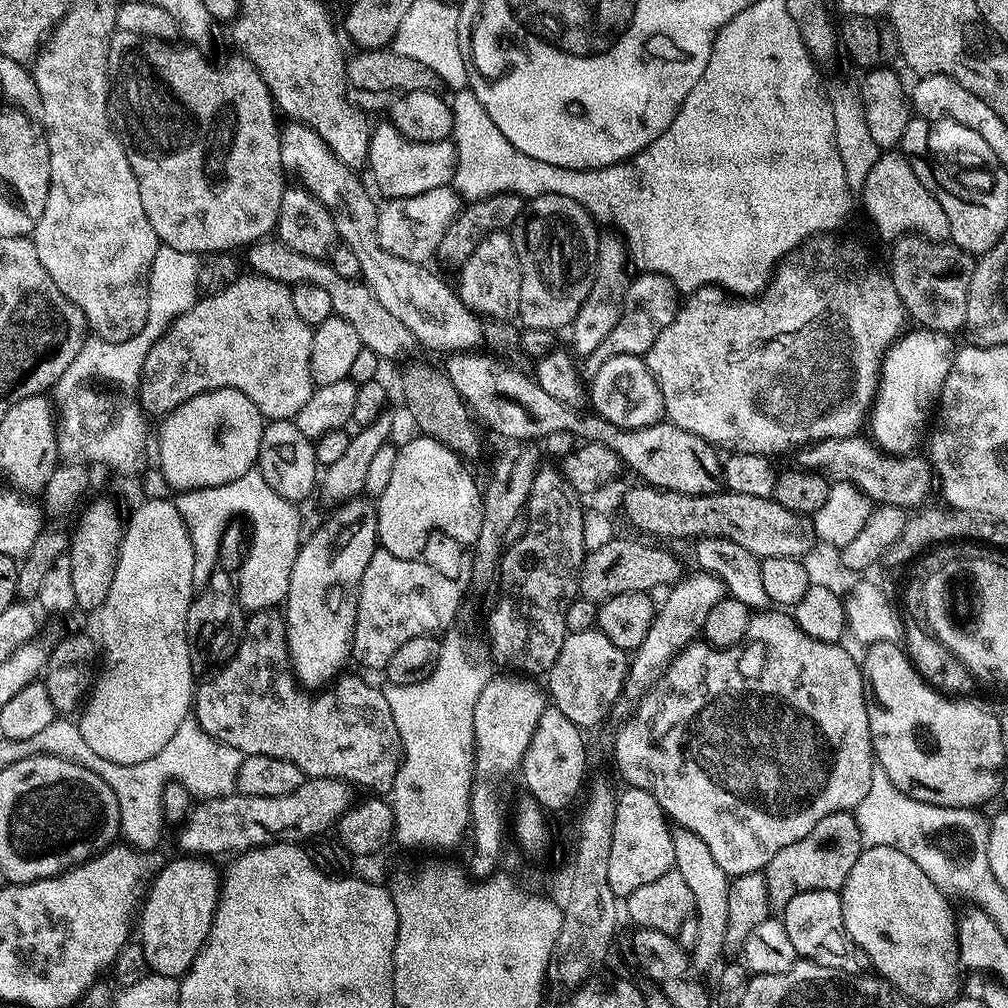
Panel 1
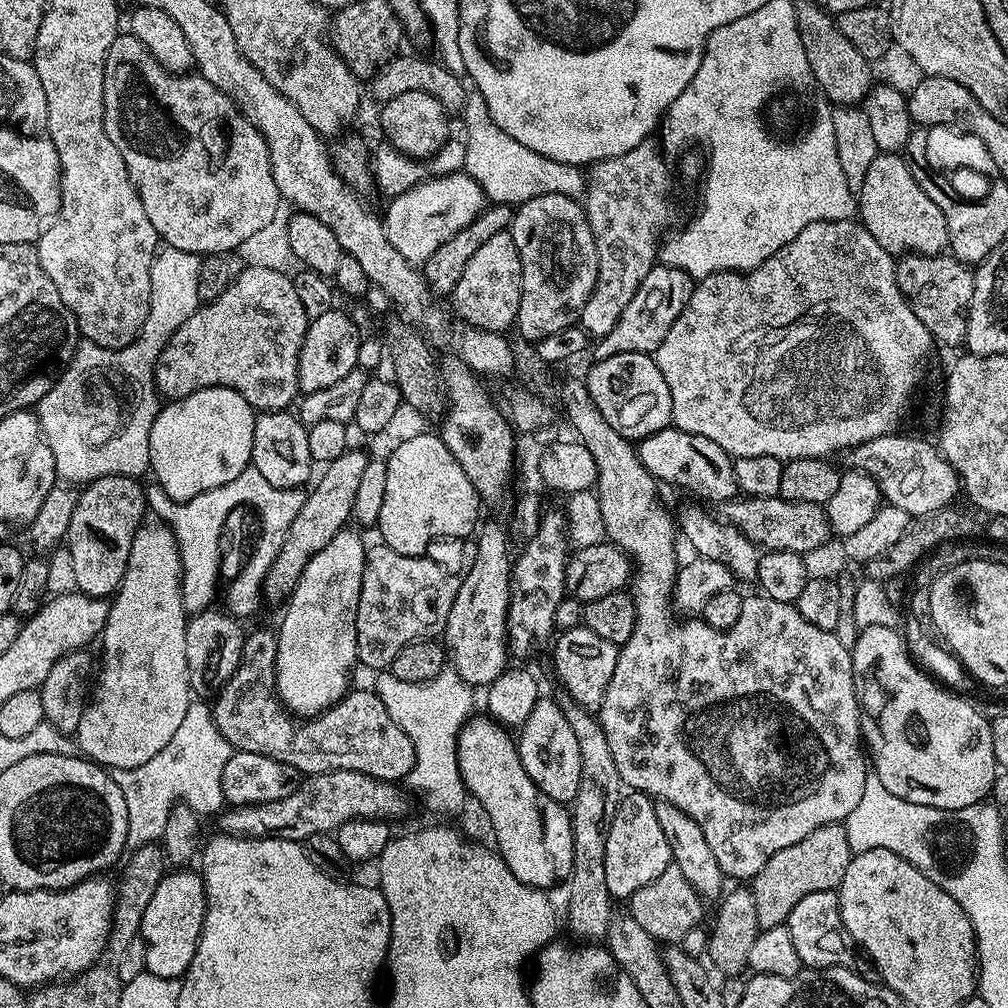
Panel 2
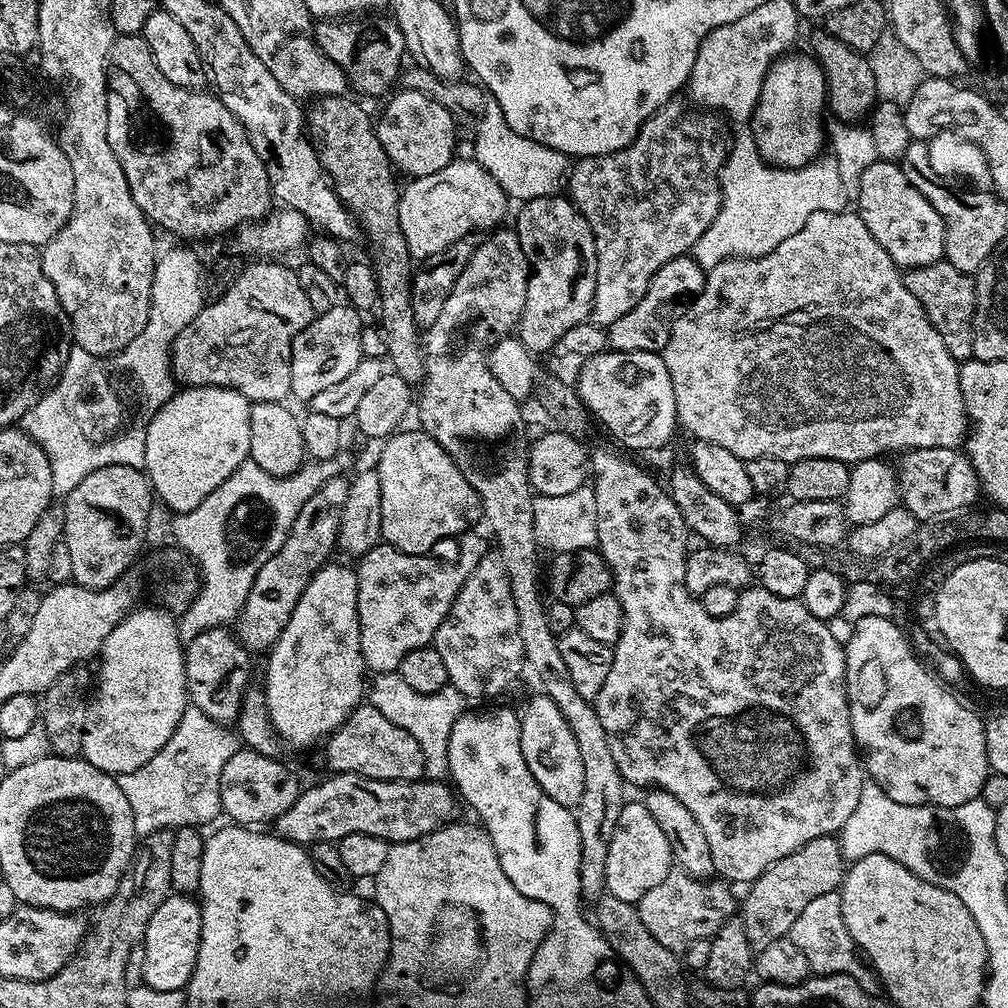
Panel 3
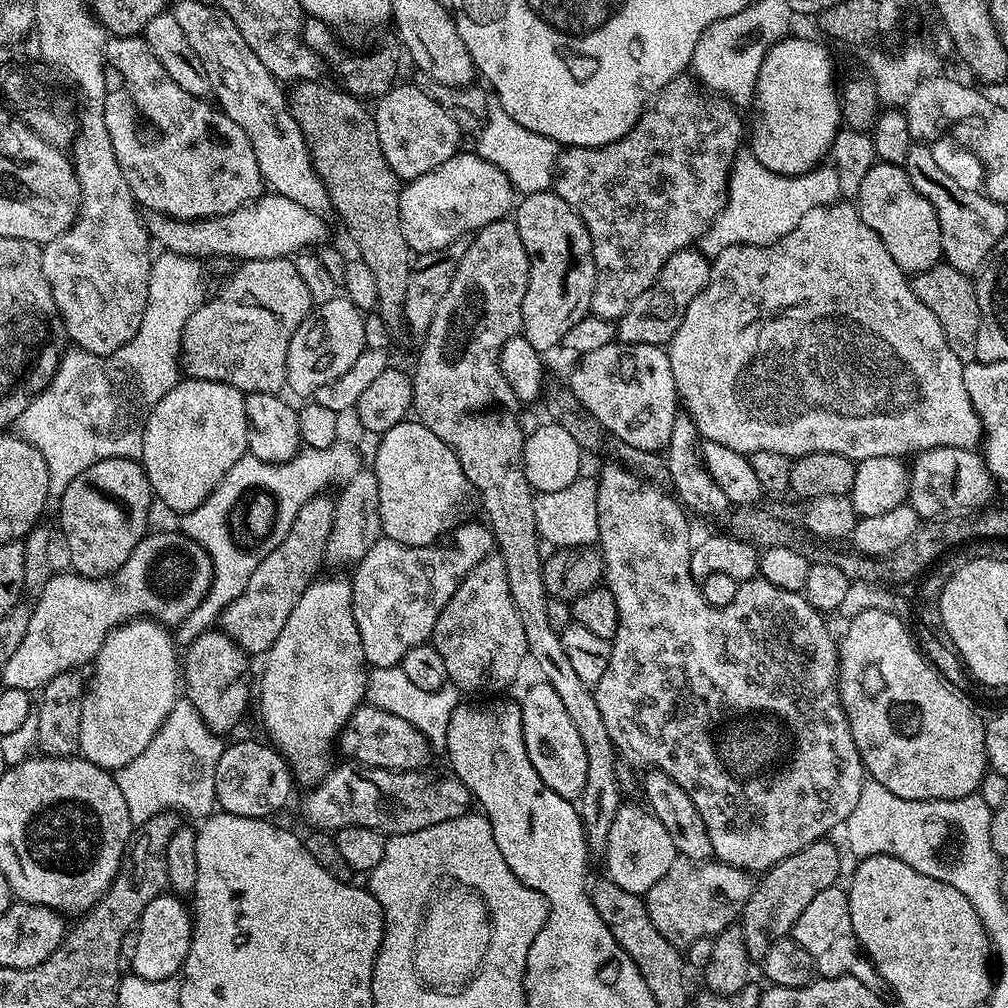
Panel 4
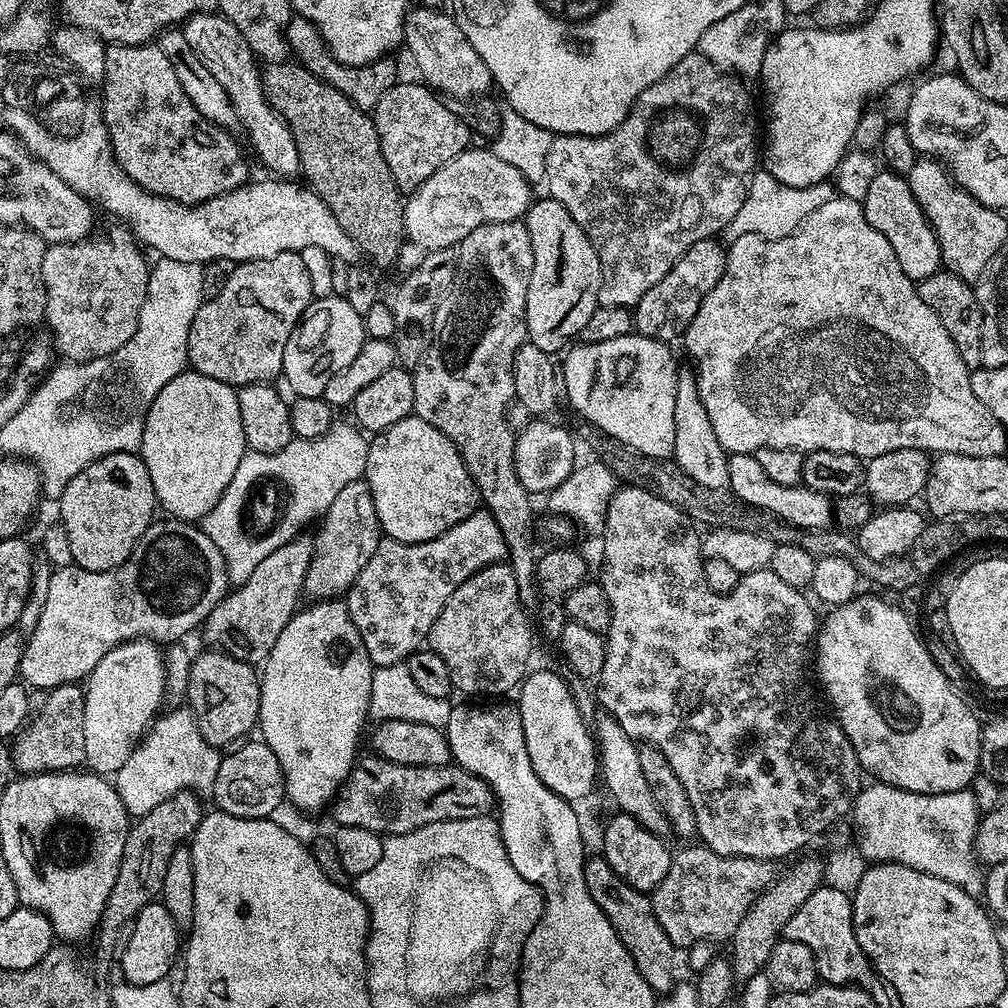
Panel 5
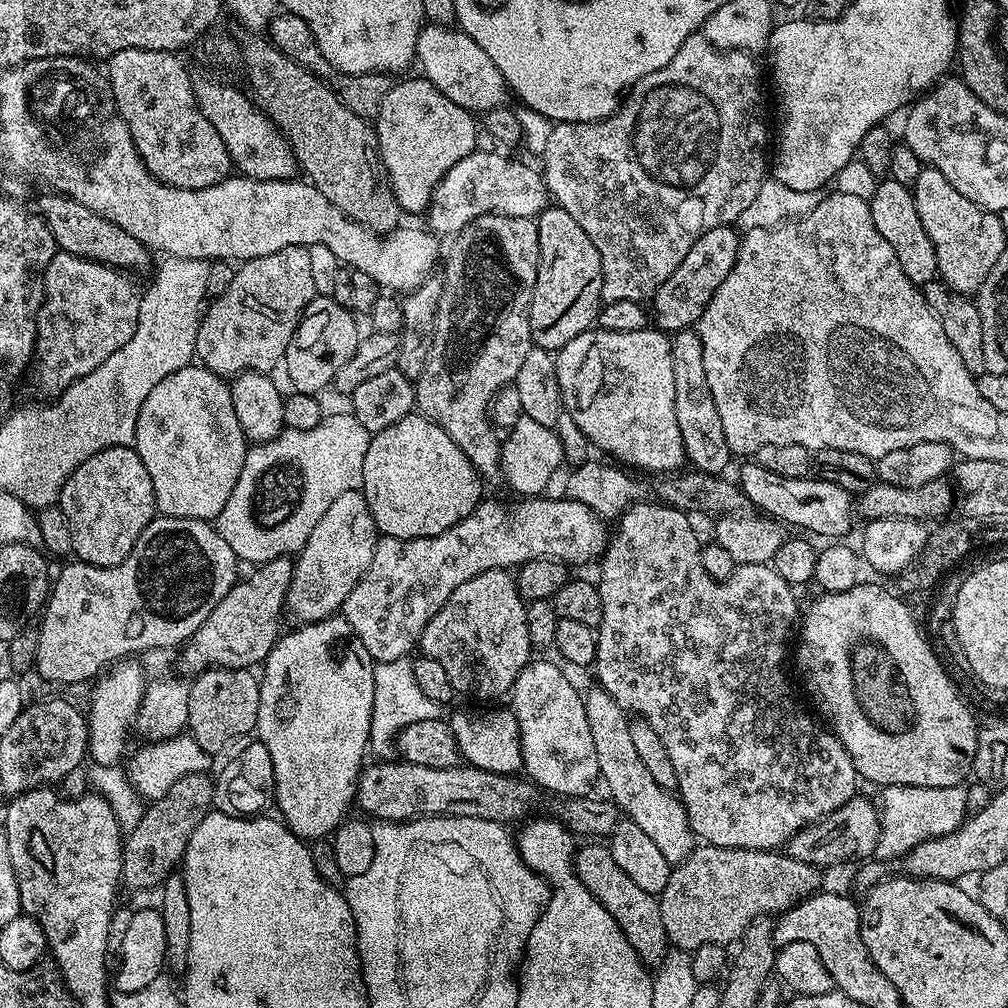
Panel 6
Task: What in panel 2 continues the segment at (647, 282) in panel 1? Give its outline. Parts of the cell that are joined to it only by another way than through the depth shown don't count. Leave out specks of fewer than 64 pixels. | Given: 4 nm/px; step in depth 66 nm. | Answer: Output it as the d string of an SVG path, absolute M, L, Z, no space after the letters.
M657 262L642 278L642 286L638 286L638 294L630 298L630 303L626 310L622 310L622 318L610 330L610 334L599 337L594 344L594 354L596 360L605 360L614 354L626 354L627 352L646 352L655 354L658 346L666 339L666 333L670 326L682 314L686 302L690 302L690 294L694 287L693 277L687 276L682 270L678 270L669 264Z

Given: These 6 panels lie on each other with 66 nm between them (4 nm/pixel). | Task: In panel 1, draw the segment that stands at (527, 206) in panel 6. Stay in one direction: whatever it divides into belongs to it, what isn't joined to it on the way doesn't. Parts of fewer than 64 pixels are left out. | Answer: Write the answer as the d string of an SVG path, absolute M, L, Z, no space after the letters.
M449 186L438 190L426 190L426 194L410 198L388 200L385 205L380 208L378 222L380 244L390 254L406 258L406 262L424 264L428 259L431 261L435 257L438 242L442 242L442 234L446 234L446 230L460 215L462 197L455 187Z

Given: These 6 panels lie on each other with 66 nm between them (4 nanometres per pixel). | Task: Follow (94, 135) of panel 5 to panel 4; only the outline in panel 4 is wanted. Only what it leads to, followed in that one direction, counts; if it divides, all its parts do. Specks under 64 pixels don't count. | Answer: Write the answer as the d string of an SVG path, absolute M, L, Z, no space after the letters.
M264 194L255 202L236 208L225 216L209 216L206 220L173 220L170 216L153 215L146 227L151 239L161 245L161 249L177 252L183 256L205 258L204 256L237 256L237 261L261 260L262 258L295 257L297 252L311 249L312 244L323 245L328 236L328 228L324 225L325 217L318 212L311 212L298 202L290 202L290 198L282 198L275 194Z

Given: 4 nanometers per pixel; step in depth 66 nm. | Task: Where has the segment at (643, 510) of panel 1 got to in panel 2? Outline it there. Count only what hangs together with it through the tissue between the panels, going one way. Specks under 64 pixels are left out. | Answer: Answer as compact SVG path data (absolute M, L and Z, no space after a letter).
M780 495L758 499L741 497L729 501L723 515L753 544L769 552L790 550L801 554L822 546L833 535L832 525L828 523L828 514L823 504L810 502L790 502Z

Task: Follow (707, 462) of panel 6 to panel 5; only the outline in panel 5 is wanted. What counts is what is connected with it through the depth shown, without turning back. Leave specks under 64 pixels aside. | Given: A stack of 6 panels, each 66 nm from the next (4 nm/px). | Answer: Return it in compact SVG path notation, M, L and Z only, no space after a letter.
M681 371L676 377L674 390L674 450L671 459L698 486L716 494L727 489L728 458L729 453L724 451L714 434L714 426L710 426L706 406L702 406L695 375L691 371Z

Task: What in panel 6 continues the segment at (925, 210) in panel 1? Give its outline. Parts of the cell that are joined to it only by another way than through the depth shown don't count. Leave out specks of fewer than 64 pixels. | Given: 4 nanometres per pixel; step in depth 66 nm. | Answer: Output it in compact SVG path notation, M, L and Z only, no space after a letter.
M890 178L879 181L868 201L870 218L874 218L874 230L890 242L894 255L898 258L906 278L917 286L923 286L937 279L938 258L934 254L934 242L930 242L930 234L922 226L922 218L918 218L918 206L914 206L911 187L902 182L894 182Z

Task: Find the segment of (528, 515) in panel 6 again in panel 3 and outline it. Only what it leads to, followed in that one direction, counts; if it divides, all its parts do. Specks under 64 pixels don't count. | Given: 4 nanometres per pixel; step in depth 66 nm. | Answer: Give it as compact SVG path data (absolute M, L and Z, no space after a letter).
M476 530L463 533L458 540L460 543L460 564L451 564L448 560L435 560L435 555L432 554L423 556L406 554L402 550L392 548L383 542L374 545L365 556L359 557L356 568L358 622L360 623L362 658L365 669L369 673L397 671L402 658L410 650L426 648L432 644L434 634L438 630L438 626L442 626L458 590L464 584L464 579L478 567L485 552L489 551L489 541L485 540L476 533Z

